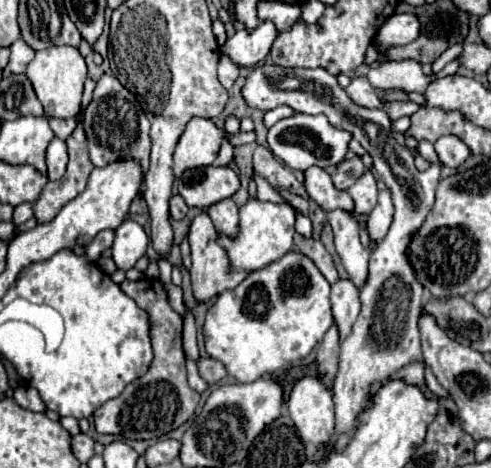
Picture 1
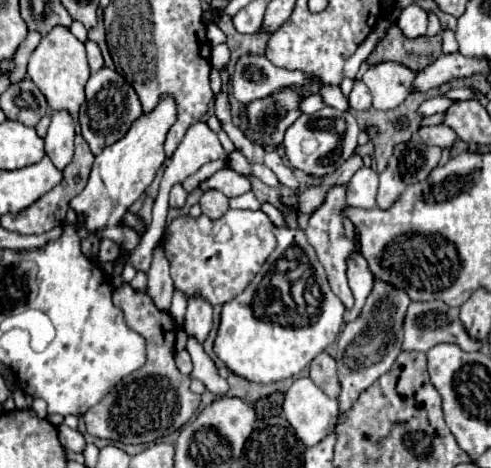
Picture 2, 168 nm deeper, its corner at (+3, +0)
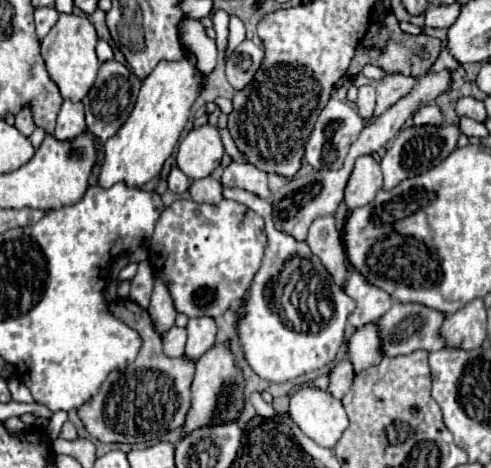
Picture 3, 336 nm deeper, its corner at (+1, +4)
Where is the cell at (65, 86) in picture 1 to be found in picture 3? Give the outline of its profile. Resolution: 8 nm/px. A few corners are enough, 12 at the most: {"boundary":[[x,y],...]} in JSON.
{"boundary":[[61,13],[41,41],[63,99],[81,101],[101,65],[85,15]]}

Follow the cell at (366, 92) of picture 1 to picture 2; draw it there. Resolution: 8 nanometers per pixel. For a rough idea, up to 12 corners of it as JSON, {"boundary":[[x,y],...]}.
{"boundary":[[359,79],[349,93],[351,109],[371,107],[371,93]]}

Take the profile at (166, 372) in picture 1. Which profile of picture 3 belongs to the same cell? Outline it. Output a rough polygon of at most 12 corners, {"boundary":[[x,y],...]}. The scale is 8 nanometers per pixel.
{"boundary":[[107,305],[143,341],[77,409],[101,443],[161,439],[185,421],[195,363],[163,353],[149,313]]}

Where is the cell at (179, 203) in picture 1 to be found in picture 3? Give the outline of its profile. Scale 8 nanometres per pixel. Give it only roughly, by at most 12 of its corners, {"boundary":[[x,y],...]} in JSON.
{"boundary":[[173,167],[167,183],[173,193],[185,193],[191,181]]}

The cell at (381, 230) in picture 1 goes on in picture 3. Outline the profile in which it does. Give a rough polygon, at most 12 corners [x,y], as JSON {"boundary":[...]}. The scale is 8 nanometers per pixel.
{"boundary":[[413,125],[381,159],[383,189],[439,165],[459,125]]}

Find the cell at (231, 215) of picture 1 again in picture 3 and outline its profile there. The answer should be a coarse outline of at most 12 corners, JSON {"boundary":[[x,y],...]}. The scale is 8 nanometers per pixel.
{"boundary":[[213,177],[191,181],[189,195],[197,203],[223,199],[223,187]]}

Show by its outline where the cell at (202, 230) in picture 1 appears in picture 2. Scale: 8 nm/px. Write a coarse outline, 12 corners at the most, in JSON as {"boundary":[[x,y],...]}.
{"boundary":[[199,295],[187,299],[185,331],[205,341],[213,307]]}

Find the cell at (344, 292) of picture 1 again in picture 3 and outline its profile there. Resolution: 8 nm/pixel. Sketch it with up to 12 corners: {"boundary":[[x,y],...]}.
{"boundary":[[333,215],[313,221],[307,245],[333,281],[347,273],[343,237]]}

